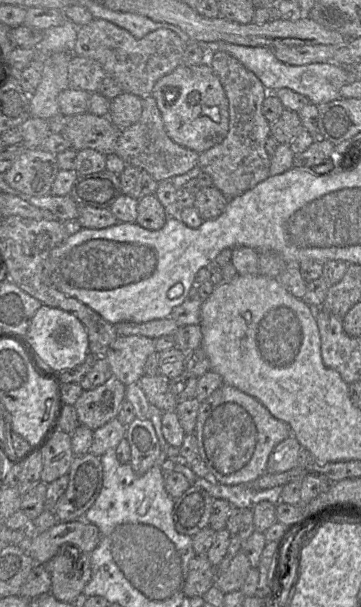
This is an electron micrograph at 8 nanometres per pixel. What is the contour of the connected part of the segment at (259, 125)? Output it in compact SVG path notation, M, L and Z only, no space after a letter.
M215 51L206 62L218 76L228 99L229 129L220 144L199 154L198 167L212 178L214 187L228 199L233 199L270 176L271 158L265 150L265 143L271 134L271 124L262 112L268 92L254 73L227 52Z

